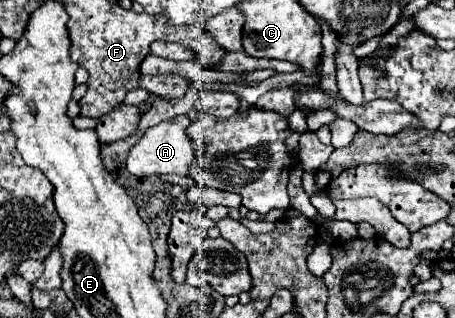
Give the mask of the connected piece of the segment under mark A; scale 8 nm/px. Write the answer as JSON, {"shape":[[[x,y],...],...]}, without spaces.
{"shape":[[[179,115],[149,127],[127,155],[127,161],[125,161],[127,173],[131,173],[133,177],[149,177],[149,175],[163,175],[163,173],[187,175],[189,165],[193,165],[193,153],[195,153],[193,141],[185,137],[185,129],[189,127],[189,123],[191,121],[187,115]]]}

